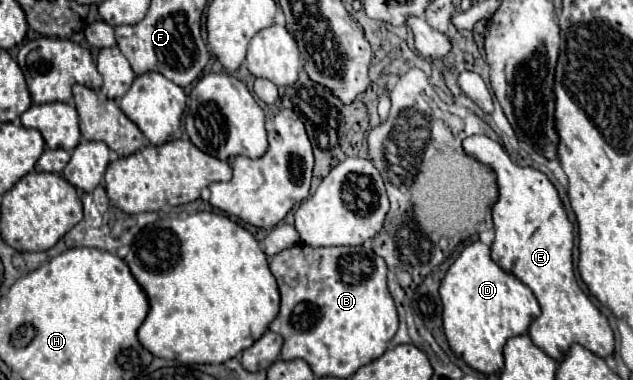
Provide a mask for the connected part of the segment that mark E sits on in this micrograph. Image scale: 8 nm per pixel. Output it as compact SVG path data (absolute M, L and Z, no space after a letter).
M487 136L465 138L463 150L483 166L491 168L497 178L499 196L491 208L495 230L491 258L527 284L541 306L541 314L529 326L529 338L557 362L563 360L569 346L575 342L603 358L613 354L615 338L609 320L597 310L575 280L571 258L573 224L567 220L557 188L543 172L513 162L501 144Z

